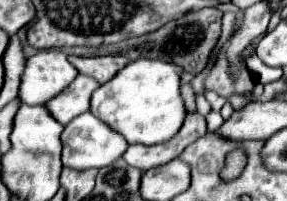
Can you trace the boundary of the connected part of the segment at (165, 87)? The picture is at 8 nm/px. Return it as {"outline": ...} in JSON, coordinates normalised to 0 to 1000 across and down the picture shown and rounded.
{"outline":[[[477,294],[429,333],[317,483],[317,562],[429,662],[449,711],[575,711],[638,622],[652,542],[631,483],[638,333],[561,294]]]}

